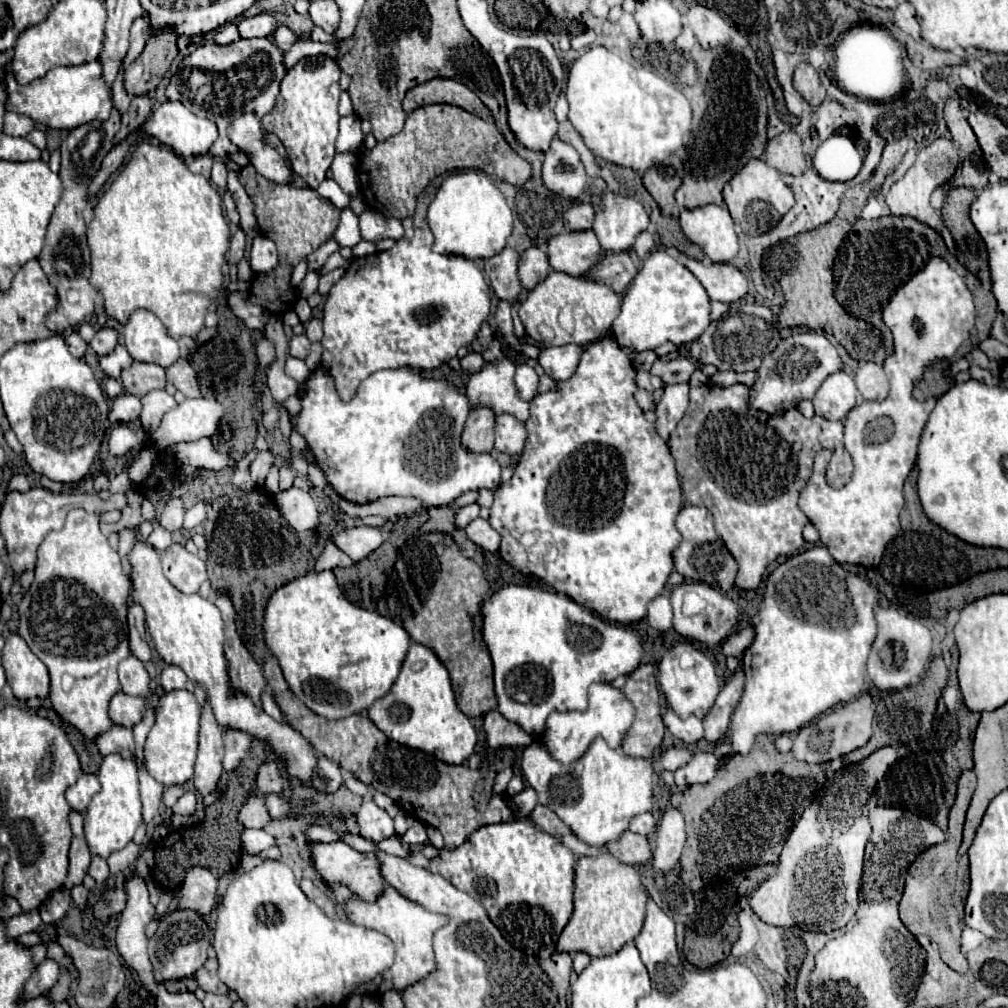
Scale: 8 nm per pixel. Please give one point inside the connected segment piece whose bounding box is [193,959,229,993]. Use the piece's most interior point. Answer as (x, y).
(206, 977)

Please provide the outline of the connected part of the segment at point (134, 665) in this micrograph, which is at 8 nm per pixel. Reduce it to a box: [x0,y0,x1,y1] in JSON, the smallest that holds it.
[119,655,159,709]

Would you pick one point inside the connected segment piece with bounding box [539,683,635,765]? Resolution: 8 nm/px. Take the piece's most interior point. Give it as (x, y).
(567, 735)

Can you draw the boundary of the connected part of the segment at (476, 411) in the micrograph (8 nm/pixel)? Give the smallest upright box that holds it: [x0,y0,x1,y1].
[463,407,495,451]

